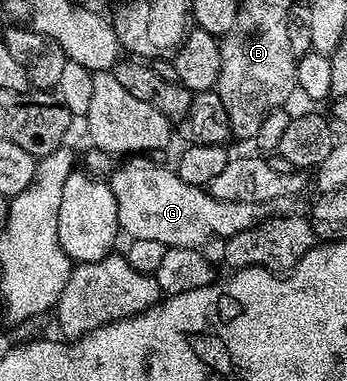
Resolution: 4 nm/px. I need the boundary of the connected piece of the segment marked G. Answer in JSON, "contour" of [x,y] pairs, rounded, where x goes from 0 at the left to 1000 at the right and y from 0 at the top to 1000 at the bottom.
{"contour":[[[375,415],[366,430],[352,430],[340,444],[331,446],[329,454],[320,457],[317,467],[311,465],[311,486],[323,509],[331,514],[334,525],[334,551],[340,554],[340,593],[343,601],[354,612],[372,617],[372,627],[383,630],[406,630],[421,633],[427,638],[438,638],[444,643],[470,643],[478,651],[579,651],[585,640],[599,635],[605,627],[617,622],[637,625],[660,625],[666,619],[677,619],[680,614],[692,614],[703,604],[715,604],[718,598],[732,596],[735,588],[752,588],[755,580],[767,577],[772,570],[793,562],[824,562],[839,554],[836,535],[841,535],[839,517],[833,514],[810,514],[807,520],[795,520],[793,525],[778,525],[769,535],[729,535],[726,530],[646,530],[643,525],[628,525],[617,514],[605,512],[602,501],[594,493],[568,493],[565,488],[553,488],[530,478],[524,470],[513,465],[510,449],[493,446],[490,451],[478,441],[464,441],[455,430],[441,430],[441,417],[432,415]]]}

